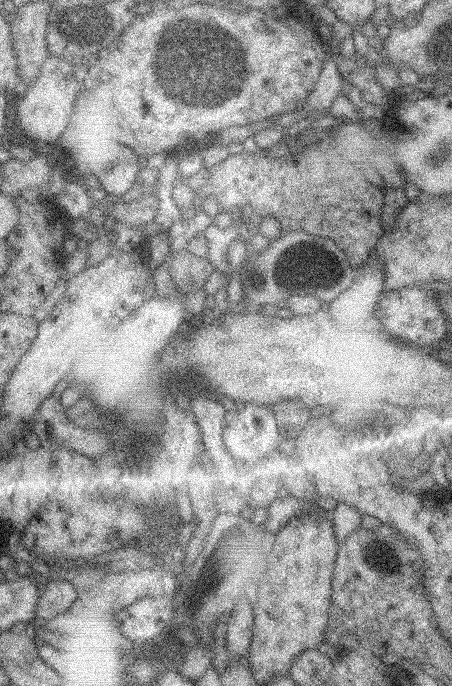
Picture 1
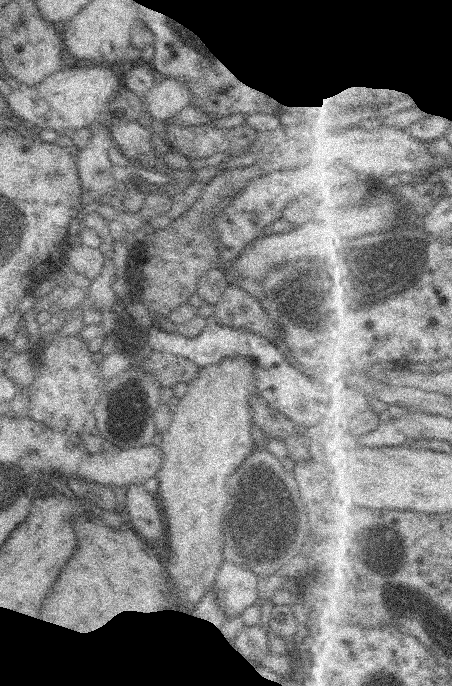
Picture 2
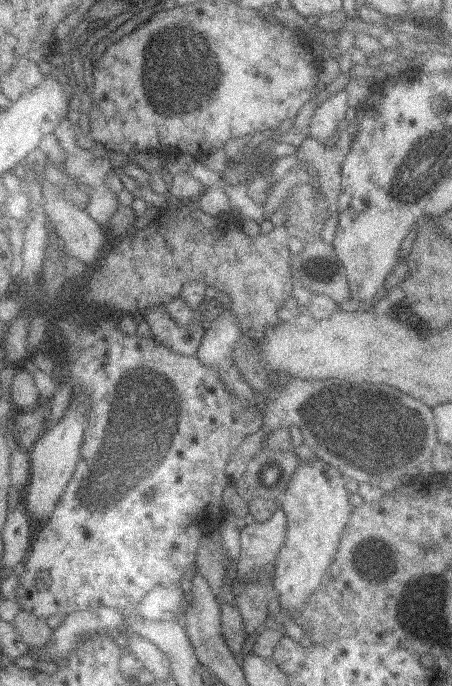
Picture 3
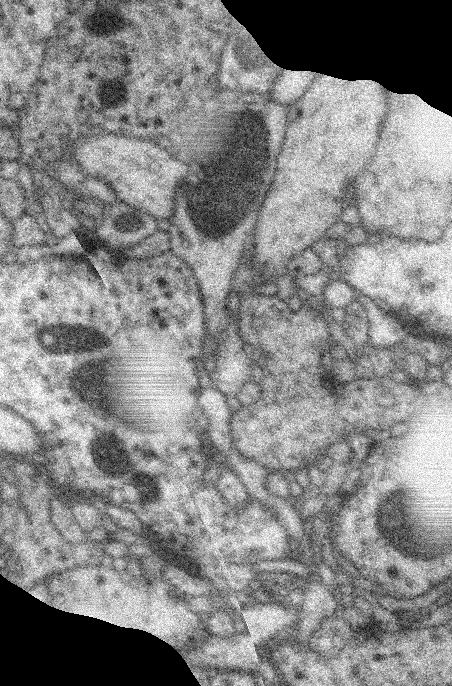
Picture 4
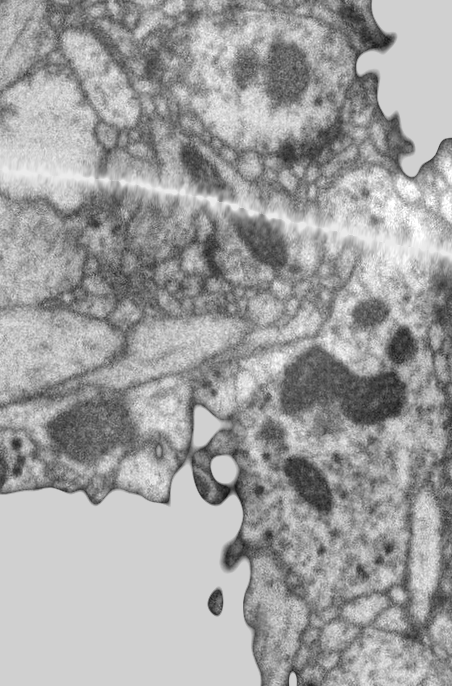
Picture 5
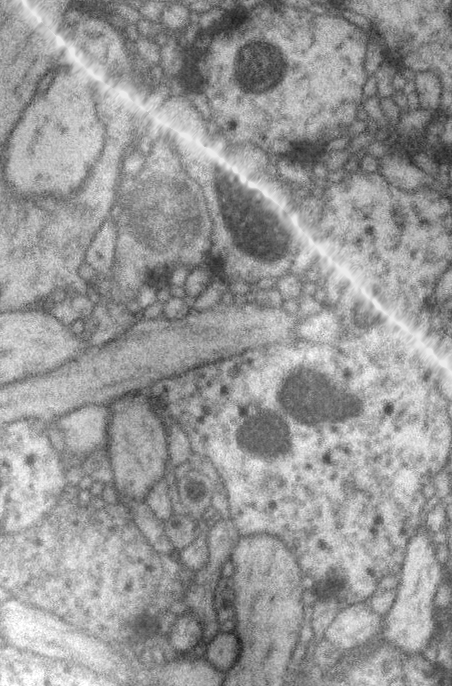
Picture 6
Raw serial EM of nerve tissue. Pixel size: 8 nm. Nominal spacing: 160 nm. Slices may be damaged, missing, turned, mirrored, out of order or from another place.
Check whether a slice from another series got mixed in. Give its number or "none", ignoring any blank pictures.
none

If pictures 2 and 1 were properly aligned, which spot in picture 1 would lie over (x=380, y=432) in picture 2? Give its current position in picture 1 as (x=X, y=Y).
(x=264, y=520)

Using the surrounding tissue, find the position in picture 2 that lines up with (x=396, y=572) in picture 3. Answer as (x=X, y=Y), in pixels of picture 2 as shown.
(x=391, y=568)

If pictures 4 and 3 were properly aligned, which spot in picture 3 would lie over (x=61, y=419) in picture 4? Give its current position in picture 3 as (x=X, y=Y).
(x=79, y=452)

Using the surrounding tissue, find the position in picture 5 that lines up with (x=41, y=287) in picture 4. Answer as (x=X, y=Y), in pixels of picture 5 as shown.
(x=281, y=540)

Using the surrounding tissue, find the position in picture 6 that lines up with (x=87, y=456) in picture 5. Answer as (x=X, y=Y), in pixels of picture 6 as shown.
(x=82, y=459)

